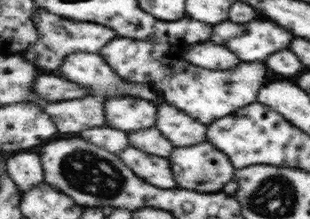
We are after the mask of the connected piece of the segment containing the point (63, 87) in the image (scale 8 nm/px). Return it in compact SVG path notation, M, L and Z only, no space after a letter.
M43 74L39 78L38 86L35 92L39 92L40 100L77 100L83 96L89 96L87 88L83 90L83 86L75 84L72 80L65 80L61 76L51 76L51 74Z

